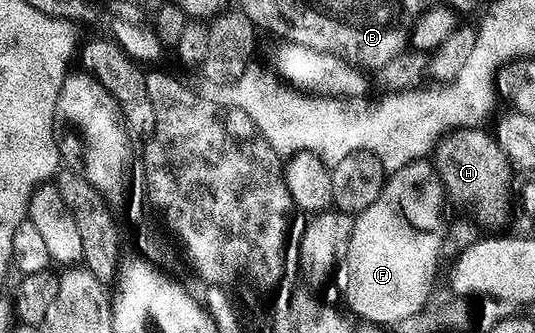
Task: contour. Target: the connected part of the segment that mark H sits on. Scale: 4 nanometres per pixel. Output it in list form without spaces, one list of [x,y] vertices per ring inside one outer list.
[[[457,127],[437,140],[430,156],[444,186],[444,194],[460,207],[465,207],[481,228],[500,227],[508,219],[514,207],[514,168],[506,153],[498,145],[495,134],[484,132],[480,127]]]

